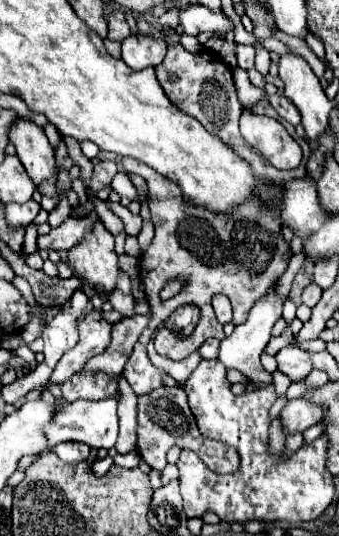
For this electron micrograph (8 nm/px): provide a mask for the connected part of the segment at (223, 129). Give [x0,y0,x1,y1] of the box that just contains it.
[155,41,311,185]

